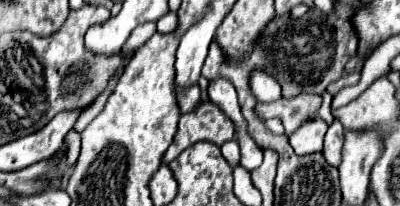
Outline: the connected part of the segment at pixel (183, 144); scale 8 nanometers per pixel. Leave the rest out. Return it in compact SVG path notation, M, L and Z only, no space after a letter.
M200 100L192 112L180 114L176 138L164 152L162 164L172 162L182 150L186 150L188 146L192 146L200 140L222 146L224 142L228 142L232 138L234 138L232 120L220 110L218 104L214 104L210 100Z

